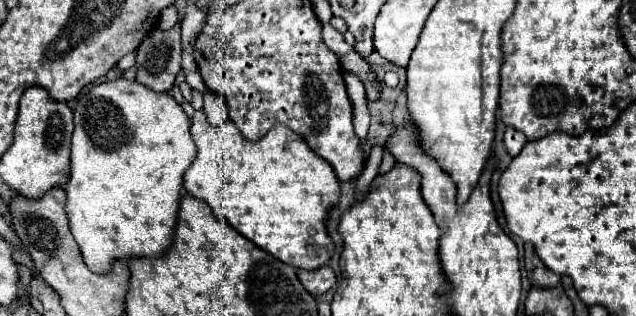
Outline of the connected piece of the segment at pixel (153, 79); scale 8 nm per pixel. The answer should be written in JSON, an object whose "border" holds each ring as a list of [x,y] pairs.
{"border":[[[175,26],[171,30],[155,28],[137,48],[137,82],[155,90],[155,92],[167,92],[177,78],[177,72],[181,70],[181,28]]]}

